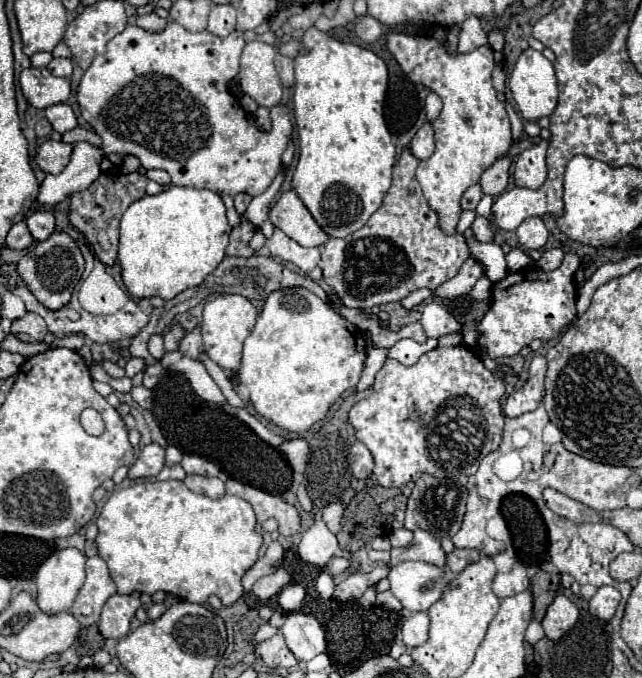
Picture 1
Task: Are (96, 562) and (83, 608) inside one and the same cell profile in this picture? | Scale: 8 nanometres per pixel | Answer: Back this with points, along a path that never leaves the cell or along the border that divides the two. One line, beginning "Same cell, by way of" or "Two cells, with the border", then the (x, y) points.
Same cell, by way of (88, 586)

